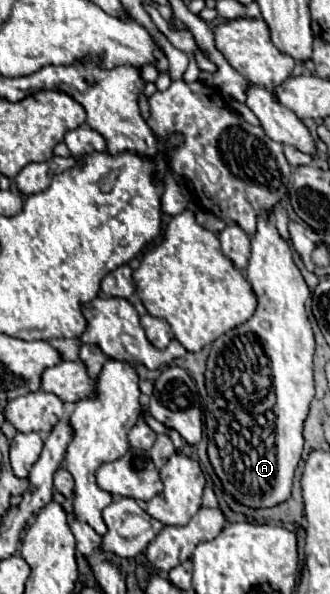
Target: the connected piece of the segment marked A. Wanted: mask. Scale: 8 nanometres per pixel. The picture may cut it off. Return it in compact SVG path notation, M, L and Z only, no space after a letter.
M258 219L258 233L252 237L252 257L246 269L246 279L258 299L258 307L246 323L216 339L210 349L206 363L206 389L210 405L204 423L208 435L208 459L222 481L224 491L244 507L266 509L284 503L292 495L294 473L304 449L302 429L308 417L310 401L314 399L314 335L306 317L306 299L310 297L310 291L294 265L290 245L278 235L270 219Z

